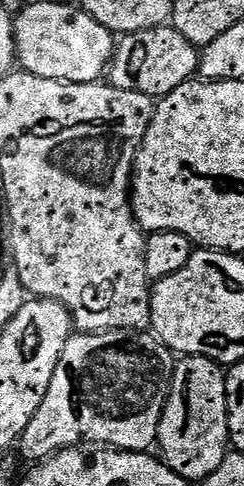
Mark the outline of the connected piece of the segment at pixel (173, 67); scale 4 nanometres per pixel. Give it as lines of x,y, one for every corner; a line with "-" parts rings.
171,24
162,26
149,27
146,30
136,30
130,35
122,35
115,44
114,56
111,59
109,72
113,80
119,82
127,82
127,77
130,74
134,75
136,83
135,88
144,92
147,96
153,99
159,99
167,95
172,89
178,88
182,83
193,78
200,67
200,53
193,44
182,47
182,43
191,43
190,39
184,37

